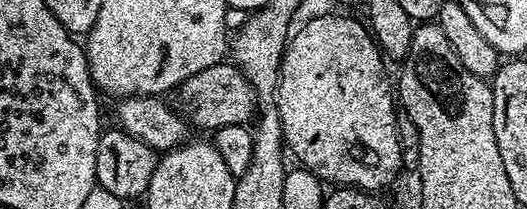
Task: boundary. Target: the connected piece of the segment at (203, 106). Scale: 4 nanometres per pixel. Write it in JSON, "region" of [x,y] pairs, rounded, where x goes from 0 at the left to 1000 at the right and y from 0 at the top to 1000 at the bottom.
{"region":[[[436,297],[410,316],[395,316],[395,335],[380,335],[380,354],[364,354],[334,426],[338,498],[334,517],[349,560],[355,598],[393,612],[404,641],[417,603],[472,598],[486,555],[486,464],[482,416],[463,373],[457,325]]]}

